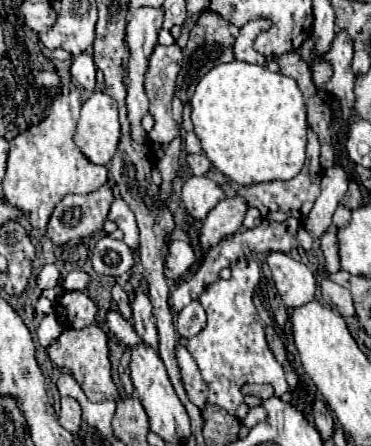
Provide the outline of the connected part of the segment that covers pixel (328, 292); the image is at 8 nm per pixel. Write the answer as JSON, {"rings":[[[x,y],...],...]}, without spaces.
{"rings":[[[325,278],[321,282],[321,296],[327,304],[337,308],[341,316],[355,316],[355,306],[353,306],[353,300],[351,300],[351,292],[347,288]]]}

